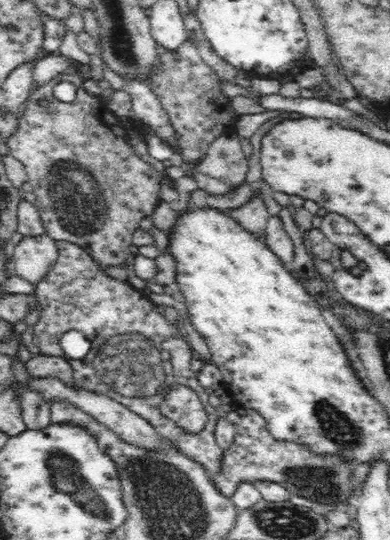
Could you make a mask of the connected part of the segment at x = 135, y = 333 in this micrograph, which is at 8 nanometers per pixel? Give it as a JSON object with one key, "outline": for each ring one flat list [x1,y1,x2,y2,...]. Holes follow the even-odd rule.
{"outline":[[57,241,57,249,59,255,56,264,48,276,34,284,34,295,40,306,39,321,34,327,35,344,45,356,65,357,62,345,60,345,60,338,70,330,84,334,84,337,90,342,91,350,86,357,69,359,76,384,88,390,95,390,110,399,114,399,115,402,123,404,130,411,151,423,158,434,171,441,185,456,204,466,212,477,220,474,220,462,223,458,224,449,219,446,215,439,215,428,219,416,217,408,208,402,209,395,206,394,206,389,200,386,195,372,190,369,192,350,190,350,188,340,184,340,178,331,178,327,170,324,164,315,156,311,156,305,142,296,138,288,134,288,127,281,119,281,103,273,86,249,68,241],[173,383,194,390,205,407,209,419,204,429,200,430,199,433,184,433,184,430,180,429,176,422,161,414,161,403,165,400,167,389]]}

